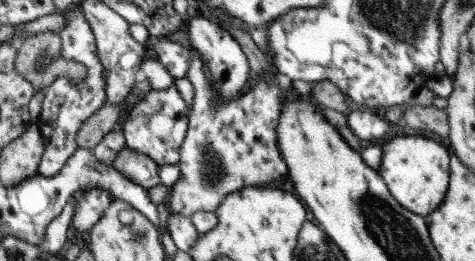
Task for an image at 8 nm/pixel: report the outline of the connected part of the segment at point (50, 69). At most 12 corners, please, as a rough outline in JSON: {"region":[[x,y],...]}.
{"region":[[44,32],[20,42],[16,73],[33,91],[59,76],[81,82],[85,66],[62,57]]}

